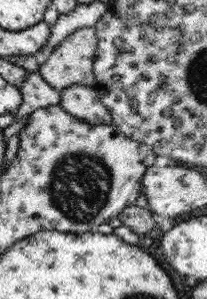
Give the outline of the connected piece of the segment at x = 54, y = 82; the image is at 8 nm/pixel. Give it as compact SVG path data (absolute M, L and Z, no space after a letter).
M93 27L74 29L50 53L39 67L38 74L55 90L70 85L94 85L92 59L96 54L96 34Z

